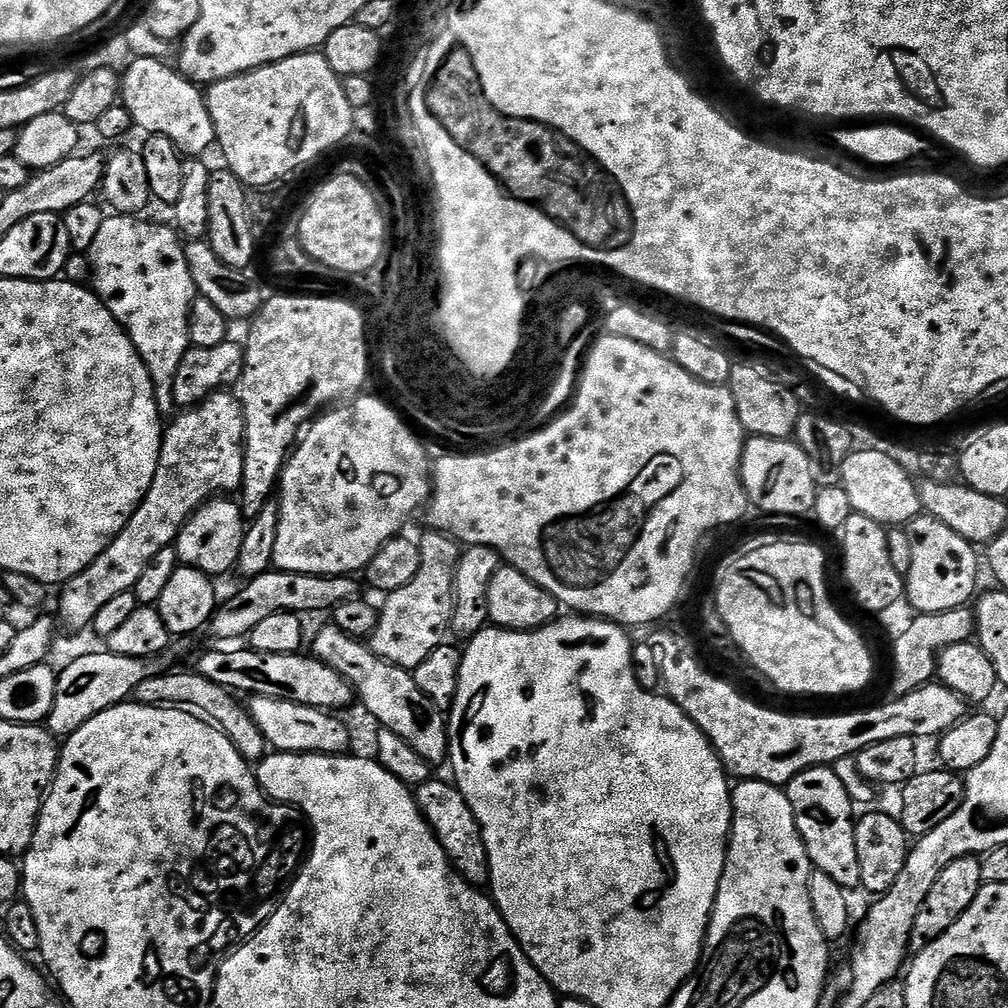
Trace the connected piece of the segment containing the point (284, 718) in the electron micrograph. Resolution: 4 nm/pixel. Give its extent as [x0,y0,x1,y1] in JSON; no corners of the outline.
[246,696,349,756]

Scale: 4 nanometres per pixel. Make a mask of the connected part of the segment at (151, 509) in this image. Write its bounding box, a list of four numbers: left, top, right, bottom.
[58,390,244,632]

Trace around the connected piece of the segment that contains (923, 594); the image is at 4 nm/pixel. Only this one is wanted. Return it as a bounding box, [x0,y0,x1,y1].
[906,514,982,614]

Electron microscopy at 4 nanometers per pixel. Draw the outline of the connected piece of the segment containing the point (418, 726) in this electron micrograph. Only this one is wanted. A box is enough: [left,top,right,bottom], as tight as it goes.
[311,626,449,766]

